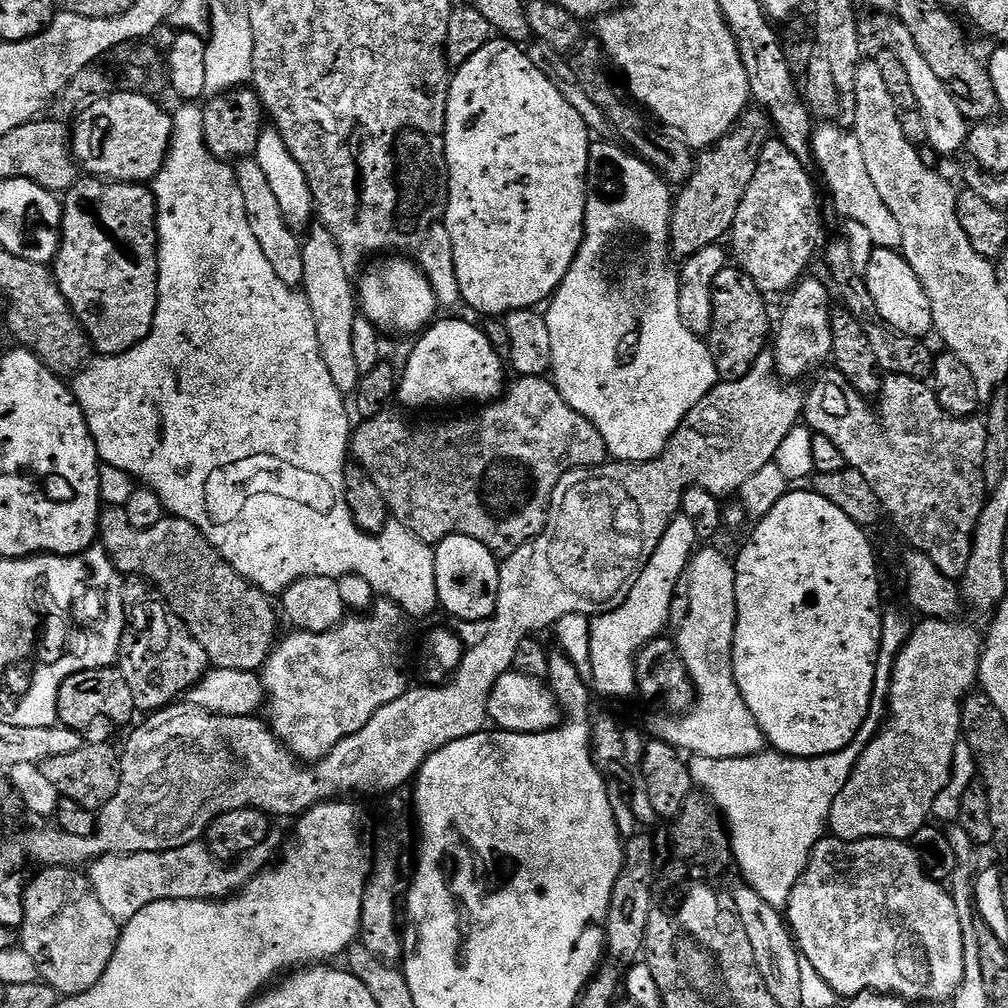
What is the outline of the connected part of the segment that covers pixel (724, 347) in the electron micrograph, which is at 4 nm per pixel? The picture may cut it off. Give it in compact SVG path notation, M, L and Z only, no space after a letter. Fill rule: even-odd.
M726 266L714 278L712 287L712 302L714 304L714 316L712 325L706 337L706 343L710 354L714 358L717 377L727 382L742 378L754 366L754 362L760 357L770 344L770 324L768 328L768 304L765 293L754 286L754 282L744 273L739 266Z

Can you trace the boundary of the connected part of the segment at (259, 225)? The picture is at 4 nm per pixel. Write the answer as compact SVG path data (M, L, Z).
M241 158L235 161L236 181L238 190L242 190L242 203L246 205L246 218L250 222L250 230L254 238L258 238L258 246L262 246L262 254L266 254L270 266L274 266L274 274L282 278L282 282L289 288L296 290L304 283L302 274L302 250L304 245L301 237L288 225L286 218L282 218L282 210L270 191L270 182L262 168L254 158Z

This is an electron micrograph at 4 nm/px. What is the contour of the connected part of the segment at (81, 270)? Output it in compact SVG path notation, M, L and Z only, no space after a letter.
M80 178L76 185L68 192L63 193L62 207L64 213L60 219L60 249L57 250L54 261L54 275L56 283L59 284L66 302L74 310L74 314L80 320L84 333L88 335L91 347L97 348L100 356L117 356L123 352L129 352L138 342L142 342L150 334L154 326L154 314L158 306L158 250L160 239L156 233L156 200L152 197L151 187L143 183L121 184L111 180L99 178Z

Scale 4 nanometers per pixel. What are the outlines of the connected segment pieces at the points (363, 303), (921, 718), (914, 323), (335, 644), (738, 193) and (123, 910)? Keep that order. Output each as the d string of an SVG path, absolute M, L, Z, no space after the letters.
M402 256L381 259L362 274L365 275L360 284L358 280L356 289L361 313L383 333L417 335L433 321L434 312L438 310L428 279L413 261L406 260L409 259Z
M924 618L913 627L909 634L908 641L902 646L900 653L897 654L896 661L893 666L893 676L890 682L890 690L888 696L887 715L890 717L885 720L883 727L877 733L876 737L866 746L865 752L857 760L857 764L850 774L849 781L843 787L838 798L834 799L833 808L830 810L830 818L828 819L828 828L831 835L837 840L869 840L870 838L882 838L883 840L902 840L911 841L913 836L918 834L918 830L922 830L929 823L932 816L932 807L934 806L934 798L938 798L938 794L942 794L942 790L950 782L952 777L952 767L954 766L954 754L956 748L962 742L962 733L960 723L962 722L962 706L964 699L977 687L980 679L980 659L984 653L985 633L979 632L972 624L967 624L961 618Z
M873 247L866 279L870 295L878 306L877 314L893 332L924 338L927 332L933 331L930 298L926 298L922 282L918 282L918 274L910 270L910 262L906 262L897 249Z
M380 598L373 603L367 612L349 615L341 620L339 626L331 628L329 632L302 632L296 630L291 633L293 636L288 636L285 640L283 637L273 647L272 655L268 657L262 669L264 690L267 696L266 712L268 708L269 716L267 716L267 719L270 721L272 733L279 738L280 743L297 760L301 762L321 760L326 754L330 754L330 750L334 750L334 746L338 746L338 742L350 738L350 734L358 734L358 730L362 730L362 726L366 726L366 722L370 722L370 718L374 718L374 714L378 714L378 710L382 710L382 706L402 698L402 694L408 691L410 687L410 681L408 681L408 624L410 624L410 618L396 603L387 598Z
M763 110L745 111L736 121L732 129L711 148L701 151L694 160L692 177L679 189L672 205L670 221L670 248L680 258L687 258L711 244L720 244L731 233L732 223L738 214L738 206L742 206L742 198L746 194L746 186L750 186L750 178L754 178L756 163L760 161L760 150L773 135L774 129L767 112Z
M269 834L261 844L254 846L254 850L250 850L246 856L239 857L235 862L229 864L217 860L212 855L212 851L208 849L207 843L204 842L187 844L178 850L166 850L165 852L130 852L100 856L87 865L86 875L92 884L92 889L96 892L96 900L102 902L102 906L106 906L106 914L110 914L110 918L114 918L117 924L123 926L130 922L130 918L134 918L134 914L138 914L138 910L142 910L154 902L162 902L163 900L222 900L231 897L239 892L257 872L273 863L281 844L282 840L279 840L276 834Z

